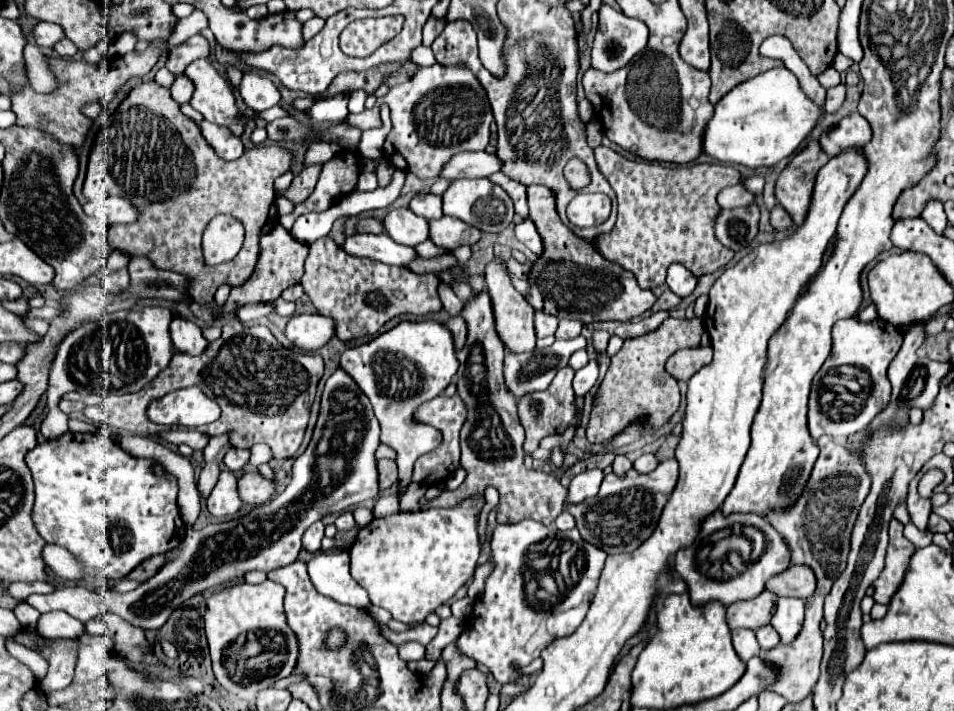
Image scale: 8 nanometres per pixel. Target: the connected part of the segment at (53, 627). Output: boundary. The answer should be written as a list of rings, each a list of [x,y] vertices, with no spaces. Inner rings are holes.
[[[53,610],[53,612],[45,612],[39,618],[39,626],[37,630],[45,636],[45,638],[79,638],[85,630],[83,622],[69,616],[63,610]]]

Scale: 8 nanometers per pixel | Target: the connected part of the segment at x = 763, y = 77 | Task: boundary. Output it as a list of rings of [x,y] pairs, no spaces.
[[[787,68],[767,70],[725,94],[703,130],[703,152],[719,162],[749,168],[773,166],[797,150],[819,118],[819,108],[803,94]]]

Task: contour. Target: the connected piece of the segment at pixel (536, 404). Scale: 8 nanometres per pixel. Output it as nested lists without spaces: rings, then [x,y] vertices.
[[[561,368],[557,372],[557,376],[553,378],[553,382],[549,384],[547,390],[543,392],[533,392],[533,394],[525,394],[521,398],[517,398],[517,410],[519,410],[519,420],[525,428],[525,444],[523,450],[527,454],[531,454],[539,440],[549,436],[549,434],[563,434],[565,428],[575,420],[575,392],[571,388],[571,380],[573,380],[573,368]]]

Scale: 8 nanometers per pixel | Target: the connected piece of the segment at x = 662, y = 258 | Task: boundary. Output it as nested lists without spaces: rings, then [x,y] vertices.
[[[603,146],[595,148],[595,160],[619,200],[619,216],[617,216],[615,228],[611,230],[611,234],[595,238],[595,244],[599,246],[601,254],[607,260],[621,264],[625,270],[631,270],[641,288],[653,290],[657,286],[663,286],[667,268],[673,262],[681,262],[693,276],[699,278],[707,272],[725,268],[733,260],[735,252],[723,246],[715,238],[713,218],[717,216],[717,210],[719,210],[719,204],[715,200],[717,192],[741,182],[741,174],[735,168],[725,166],[725,164],[689,164],[689,166],[679,166],[679,168],[665,168],[659,164],[627,160],[619,152],[611,148],[603,148]]]

